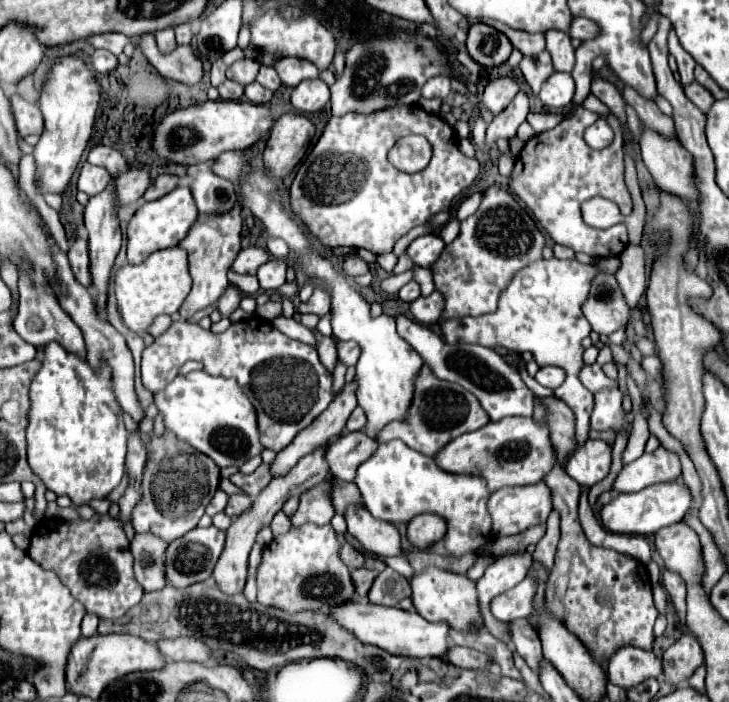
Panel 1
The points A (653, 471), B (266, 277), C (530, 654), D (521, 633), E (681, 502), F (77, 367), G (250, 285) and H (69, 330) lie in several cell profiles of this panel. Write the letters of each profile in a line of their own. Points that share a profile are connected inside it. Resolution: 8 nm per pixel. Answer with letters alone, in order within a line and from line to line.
A
B
C D
E
F
G
H

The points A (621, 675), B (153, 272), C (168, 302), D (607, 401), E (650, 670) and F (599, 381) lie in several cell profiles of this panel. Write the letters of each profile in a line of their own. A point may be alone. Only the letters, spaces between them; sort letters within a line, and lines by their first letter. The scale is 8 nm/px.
A E
B C
D
F

